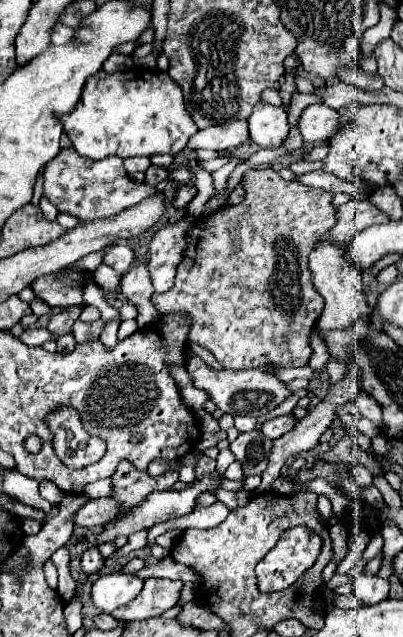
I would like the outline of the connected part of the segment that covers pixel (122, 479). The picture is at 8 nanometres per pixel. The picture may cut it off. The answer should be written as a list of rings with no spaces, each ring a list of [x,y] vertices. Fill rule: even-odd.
[[[118,464],[112,484],[114,484],[114,494],[112,498],[122,500],[122,512],[120,516],[126,514],[126,510],[134,508],[134,504],[140,504],[148,494],[154,490],[170,490],[178,482],[178,472],[170,470],[160,476],[150,476],[148,472],[136,470],[132,464]]]

